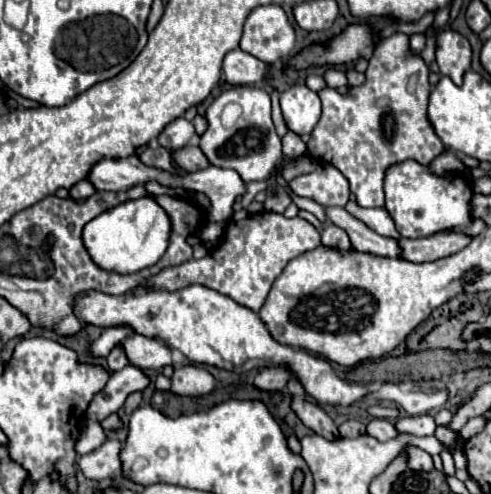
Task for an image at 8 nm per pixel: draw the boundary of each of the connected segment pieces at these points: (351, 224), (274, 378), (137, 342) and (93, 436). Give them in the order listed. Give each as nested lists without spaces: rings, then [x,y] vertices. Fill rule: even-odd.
[[[327,207],[325,213],[331,219],[331,223],[335,223],[337,227],[341,227],[349,235],[353,249],[367,251],[367,253],[373,253],[373,255],[383,255],[383,257],[403,255],[399,239],[383,237],[383,235],[371,231],[365,223],[357,221],[343,207]]]
[[[267,367],[267,369],[261,369],[259,375],[255,377],[255,387],[269,391],[269,393],[275,393],[275,391],[281,391],[289,379],[291,379],[291,373],[287,369]]]
[[[131,335],[119,343],[119,347],[125,351],[129,363],[139,369],[161,369],[171,365],[171,349],[157,339]]]
[[[87,421],[85,429],[81,431],[81,437],[75,443],[75,449],[79,455],[85,455],[85,453],[91,453],[97,447],[101,447],[105,441],[107,441],[107,435],[105,435],[105,429],[101,427],[101,423],[99,421]]]

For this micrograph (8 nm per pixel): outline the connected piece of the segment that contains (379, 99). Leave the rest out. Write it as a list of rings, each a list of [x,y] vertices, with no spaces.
[[[395,33],[377,45],[365,77],[367,81],[361,87],[351,87],[347,95],[331,87],[319,91],[323,115],[311,133],[307,151],[315,161],[329,163],[347,177],[361,207],[383,207],[387,169],[407,159],[429,165],[443,153],[443,143],[427,119],[429,69],[421,57],[409,55],[405,33]]]

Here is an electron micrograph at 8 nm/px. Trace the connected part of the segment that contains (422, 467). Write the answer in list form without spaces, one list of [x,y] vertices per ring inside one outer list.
[[[407,447],[409,453],[409,469],[413,471],[431,471],[433,469],[433,459],[429,453],[417,449],[417,447]]]

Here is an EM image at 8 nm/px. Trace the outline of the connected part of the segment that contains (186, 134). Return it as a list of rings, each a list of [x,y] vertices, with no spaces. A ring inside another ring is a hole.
[[[179,117],[175,121],[171,121],[159,135],[159,145],[163,145],[165,149],[181,149],[185,145],[191,143],[191,139],[195,137],[195,129],[193,123],[187,121],[185,117]]]

